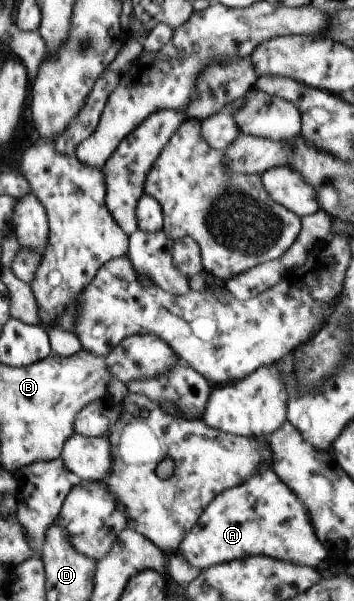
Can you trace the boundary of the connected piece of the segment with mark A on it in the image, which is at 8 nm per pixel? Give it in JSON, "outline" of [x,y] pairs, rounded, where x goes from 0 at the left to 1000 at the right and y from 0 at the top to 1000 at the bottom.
{"outline":[[[751,772],[681,807],[610,824],[494,920],[559,950],[734,923],[887,945],[921,928],[864,847]]]}

